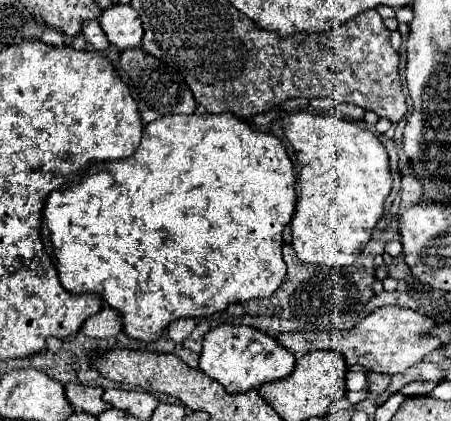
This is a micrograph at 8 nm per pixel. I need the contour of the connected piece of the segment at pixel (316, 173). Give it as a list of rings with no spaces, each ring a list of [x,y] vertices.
[[[296,112],[282,120],[284,132],[296,150],[296,160],[302,164],[298,182],[300,196],[296,204],[292,228],[292,246],[302,262],[322,264],[332,268],[350,266],[364,250],[364,222],[378,222],[384,214],[384,200],[392,188],[392,174],[388,154],[382,142],[366,128],[336,116],[316,116],[310,112]]]

